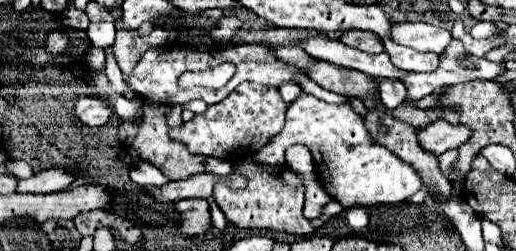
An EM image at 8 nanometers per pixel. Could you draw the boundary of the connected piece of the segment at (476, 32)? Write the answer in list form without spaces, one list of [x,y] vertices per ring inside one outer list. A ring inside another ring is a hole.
[[[479,21],[471,29],[471,37],[473,39],[493,39],[495,33],[497,33],[497,25],[495,23],[487,23],[487,21]]]

